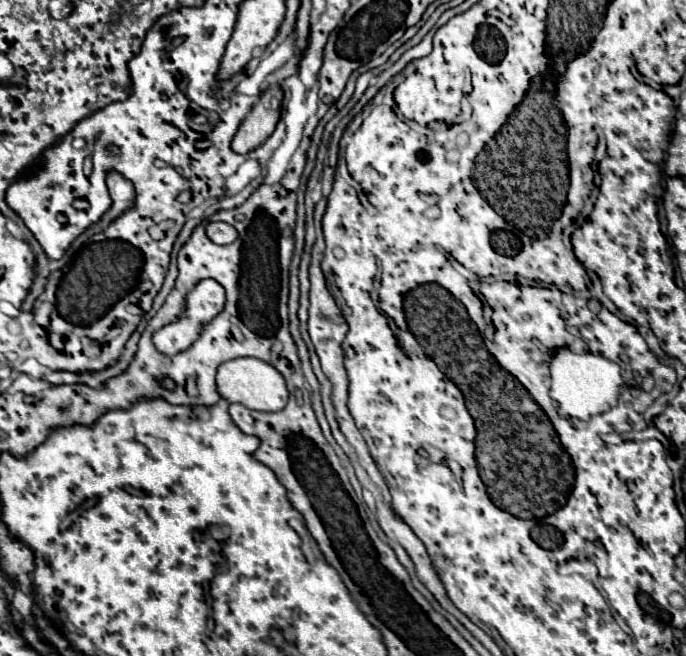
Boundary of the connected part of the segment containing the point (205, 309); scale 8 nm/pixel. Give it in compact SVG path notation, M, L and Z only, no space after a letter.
M201 281L189 295L187 295L187 309L173 325L159 329L153 335L155 347L163 355L177 355L185 351L201 333L203 325L209 323L225 303L225 289L213 281Z

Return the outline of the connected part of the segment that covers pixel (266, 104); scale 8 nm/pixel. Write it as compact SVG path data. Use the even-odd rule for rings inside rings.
M269 85L261 95L259 101L253 105L249 115L243 119L231 149L235 153L249 153L259 147L275 129L277 121L281 119L281 101L283 91L279 85Z

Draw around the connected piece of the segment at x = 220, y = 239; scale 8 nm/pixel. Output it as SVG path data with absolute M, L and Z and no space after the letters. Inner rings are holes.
M209 223L207 225L207 235L213 243L225 245L225 243L233 243L237 239L237 229L229 223Z

